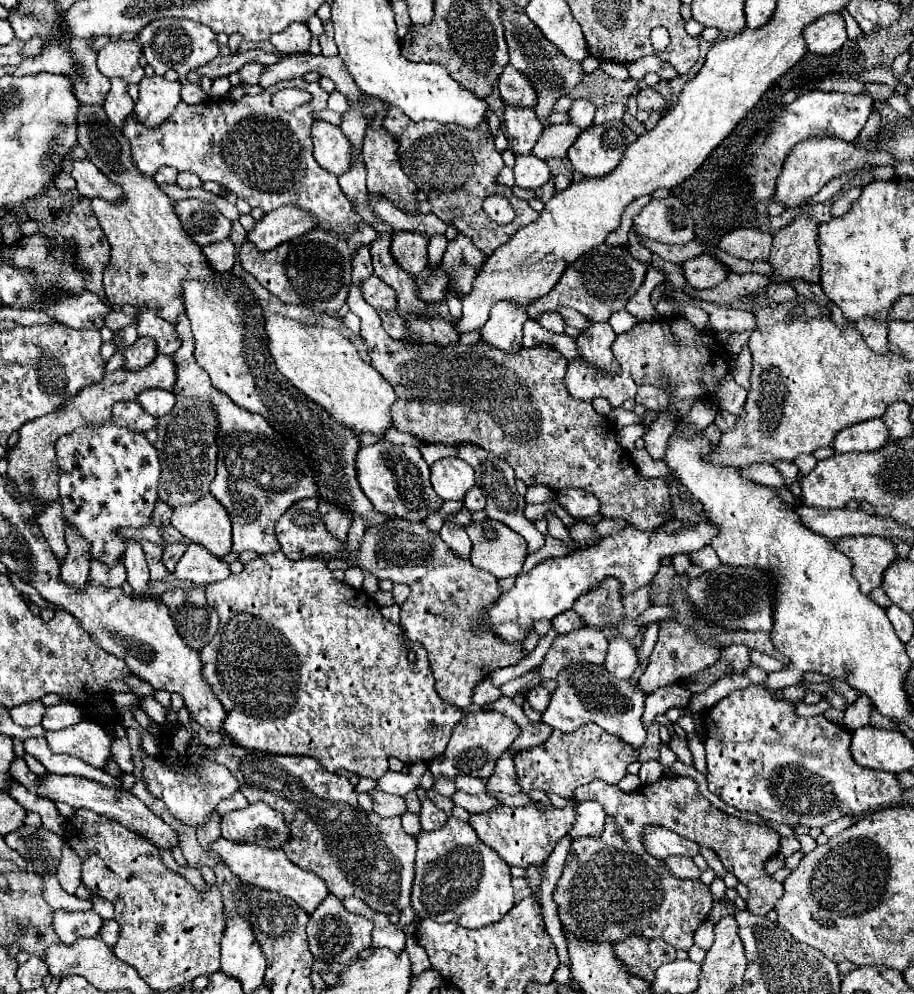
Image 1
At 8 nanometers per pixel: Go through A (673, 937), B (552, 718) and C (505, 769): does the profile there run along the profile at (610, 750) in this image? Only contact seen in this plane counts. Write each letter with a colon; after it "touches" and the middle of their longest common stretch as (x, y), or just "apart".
A: touches (591, 781)
B: touches (600, 727)
C: touches (515, 773)

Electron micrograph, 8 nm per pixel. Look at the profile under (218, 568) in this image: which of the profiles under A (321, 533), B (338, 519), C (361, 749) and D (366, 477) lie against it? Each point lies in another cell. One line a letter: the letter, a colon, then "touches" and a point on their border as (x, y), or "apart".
A: apart
B: apart
C: touches (218, 581)
D: apart

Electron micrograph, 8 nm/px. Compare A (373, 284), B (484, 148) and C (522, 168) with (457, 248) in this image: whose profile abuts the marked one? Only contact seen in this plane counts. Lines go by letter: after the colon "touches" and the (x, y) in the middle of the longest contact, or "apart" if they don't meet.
A: apart
B: touches (473, 243)
C: apart

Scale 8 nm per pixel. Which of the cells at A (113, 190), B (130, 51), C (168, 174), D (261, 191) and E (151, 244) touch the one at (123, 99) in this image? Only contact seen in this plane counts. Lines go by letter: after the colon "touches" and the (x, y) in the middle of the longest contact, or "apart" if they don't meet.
A: apart
B: touches (120, 79)
C: apart
D: touches (125, 121)
E: touches (108, 119)

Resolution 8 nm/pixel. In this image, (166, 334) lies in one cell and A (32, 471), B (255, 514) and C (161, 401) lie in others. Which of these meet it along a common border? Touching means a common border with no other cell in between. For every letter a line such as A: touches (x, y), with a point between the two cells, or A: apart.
A: touches (164, 354)
B: touches (178, 339)
C: apart

